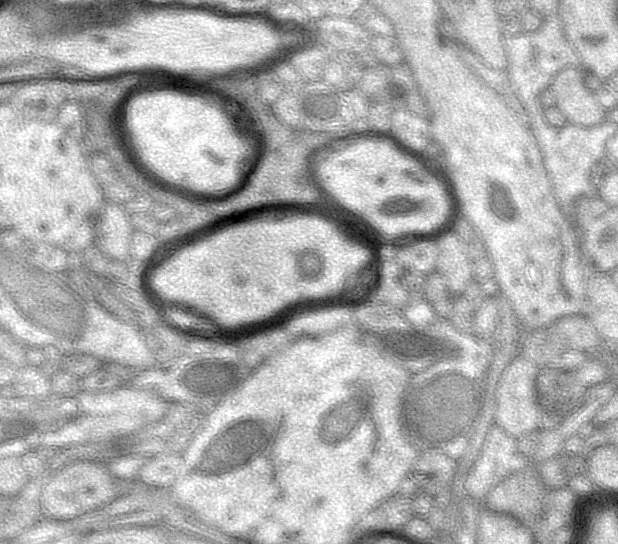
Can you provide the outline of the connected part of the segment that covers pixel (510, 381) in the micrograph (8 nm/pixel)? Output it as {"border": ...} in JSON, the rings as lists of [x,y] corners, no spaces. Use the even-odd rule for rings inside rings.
{"border":[[[517,355],[504,369],[497,386],[495,424],[518,439],[540,429],[540,413],[536,398],[538,369],[527,358]]]}

